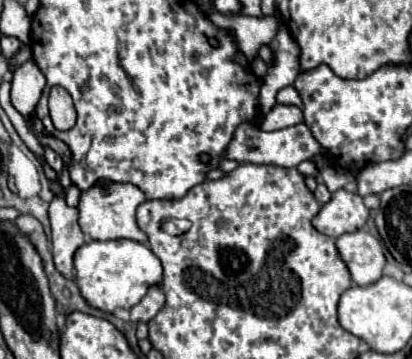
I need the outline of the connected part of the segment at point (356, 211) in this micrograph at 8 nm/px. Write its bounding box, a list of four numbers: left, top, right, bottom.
[312,190,368,238]

